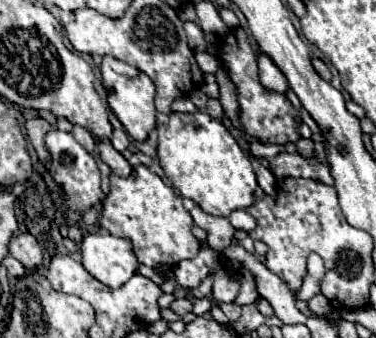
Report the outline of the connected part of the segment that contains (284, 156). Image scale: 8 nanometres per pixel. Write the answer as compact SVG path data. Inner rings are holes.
M279 153L279 157L275 157L275 161L271 161L271 165L267 165L267 161L259 159L265 167L269 167L273 171L275 177L307 177L307 179L315 179L321 181L325 185L333 186L334 179L327 169L325 163L319 163L313 157L303 157L299 153Z

